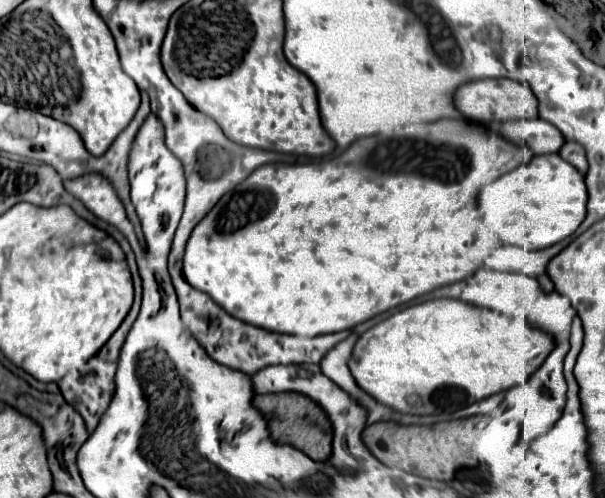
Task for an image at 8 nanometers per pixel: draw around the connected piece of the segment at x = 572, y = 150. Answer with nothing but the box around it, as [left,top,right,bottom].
[558,143,588,173]

